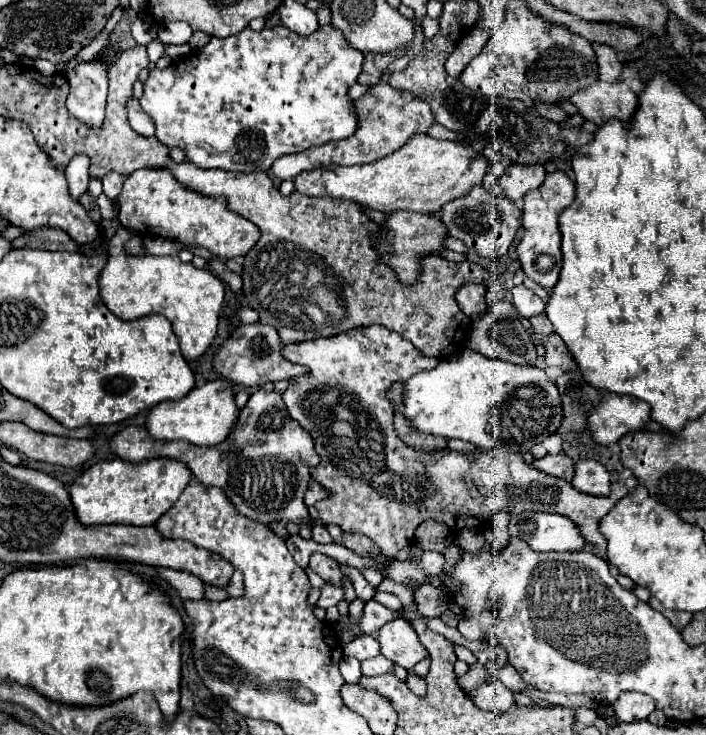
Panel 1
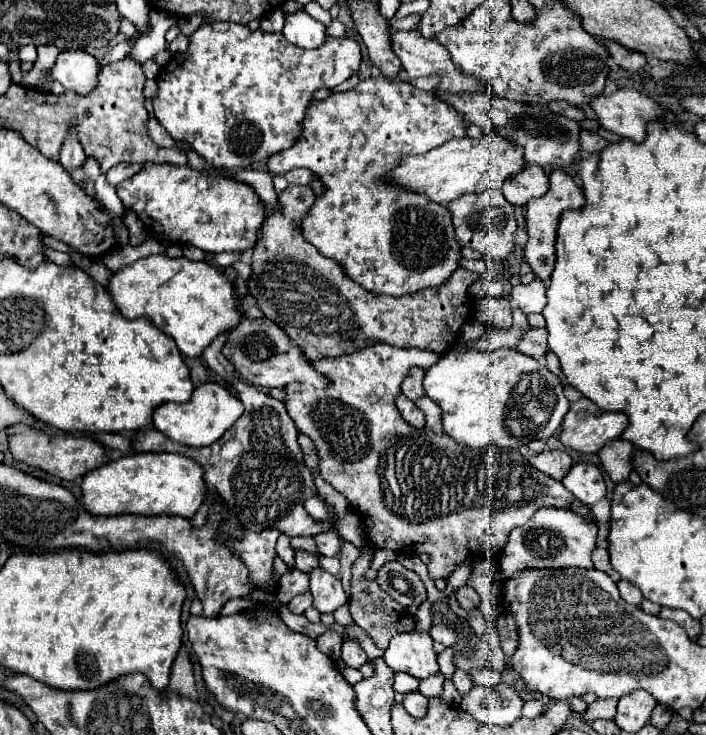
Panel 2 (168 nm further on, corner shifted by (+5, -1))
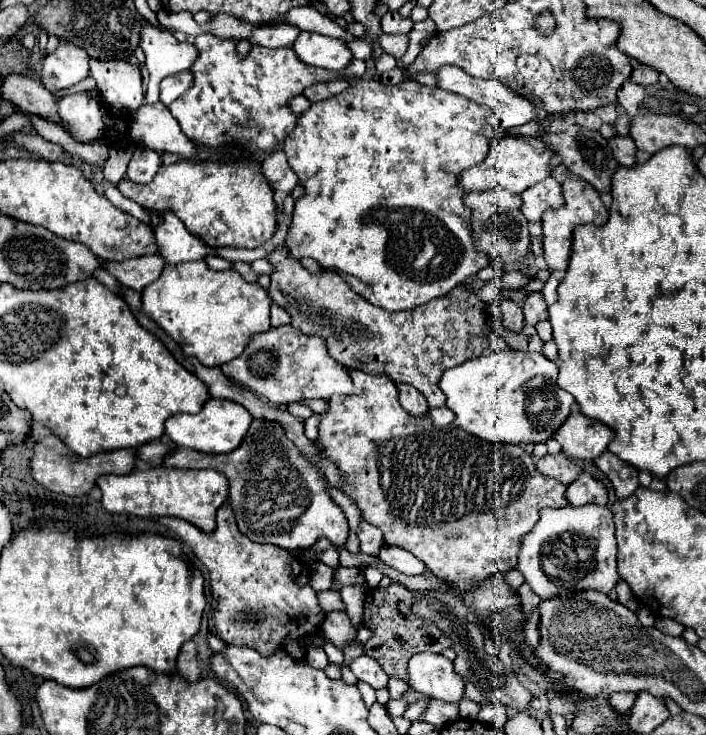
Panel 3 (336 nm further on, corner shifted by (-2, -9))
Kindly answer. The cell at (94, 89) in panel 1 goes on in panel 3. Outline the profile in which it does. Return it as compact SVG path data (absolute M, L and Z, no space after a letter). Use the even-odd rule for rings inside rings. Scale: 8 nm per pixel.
M60 41L60 45L44 57L41 70L42 83L54 96L70 85L76 85L88 77L88 53L72 41ZM66 61L70 61L66 65ZM80 61L80 67L78 67ZM80 69L80 71L78 71ZM80 73L80 77L78 77Z

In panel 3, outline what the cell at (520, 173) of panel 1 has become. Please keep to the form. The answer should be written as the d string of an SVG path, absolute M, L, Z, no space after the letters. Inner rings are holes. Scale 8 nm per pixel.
M552 177L528 187L522 193L522 199L524 199L522 213L528 221L540 221L546 209L558 209L564 205L562 185Z

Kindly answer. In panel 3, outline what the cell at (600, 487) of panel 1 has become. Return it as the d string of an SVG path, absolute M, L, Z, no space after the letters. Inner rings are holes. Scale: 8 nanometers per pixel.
M580 473L580 477L568 485L566 499L570 505L576 505L576 507L586 503L606 505L608 493L606 493L606 487L600 481L596 481L590 473Z

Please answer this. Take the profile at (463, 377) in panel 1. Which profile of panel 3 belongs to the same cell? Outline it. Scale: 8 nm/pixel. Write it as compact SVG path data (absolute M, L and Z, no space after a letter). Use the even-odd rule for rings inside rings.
M482 353L442 373L438 387L456 413L454 425L494 443L544 443L566 421L574 397L556 385L558 367L542 353Z

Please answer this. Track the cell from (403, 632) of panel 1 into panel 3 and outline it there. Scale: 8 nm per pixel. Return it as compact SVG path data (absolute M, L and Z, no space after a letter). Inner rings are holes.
M418 653L408 663L410 687L432 699L458 703L464 695L466 681L454 671L454 663L444 655Z

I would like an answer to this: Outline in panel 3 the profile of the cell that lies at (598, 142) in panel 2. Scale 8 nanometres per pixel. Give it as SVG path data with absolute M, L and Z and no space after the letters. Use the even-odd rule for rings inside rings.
M612 137L608 141L610 149L616 155L616 161L624 167L636 167L636 145L630 137Z

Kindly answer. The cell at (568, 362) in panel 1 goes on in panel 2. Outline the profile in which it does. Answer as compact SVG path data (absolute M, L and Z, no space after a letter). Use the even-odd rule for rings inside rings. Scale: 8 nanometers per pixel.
M531 329L523 337L523 345L517 345L517 349L525 355L533 355L535 359L543 359L547 355L547 331L545 329Z

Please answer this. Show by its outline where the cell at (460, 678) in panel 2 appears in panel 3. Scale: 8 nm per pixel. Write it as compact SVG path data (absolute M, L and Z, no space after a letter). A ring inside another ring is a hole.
M462 697L458 707L460 707L460 719L476 719L476 715L480 711L480 707L476 703L472 703L470 699L466 699L466 697Z

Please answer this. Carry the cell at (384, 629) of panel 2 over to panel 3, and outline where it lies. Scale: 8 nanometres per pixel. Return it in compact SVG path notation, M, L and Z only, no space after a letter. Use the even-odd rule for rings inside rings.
M390 585L386 589L370 589L364 601L364 625L374 631L372 639L364 643L364 653L374 657L388 677L400 677L408 681L408 657L430 651L442 653L444 649L452 647L452 641L436 627L434 621L418 617L412 607L416 601L424 599L424 591L410 591L402 585Z

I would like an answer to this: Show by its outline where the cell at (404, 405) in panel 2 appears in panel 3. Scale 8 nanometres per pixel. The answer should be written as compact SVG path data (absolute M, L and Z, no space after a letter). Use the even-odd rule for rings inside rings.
M396 383L398 393L400 393L400 405L402 409L406 409L412 415L424 415L428 413L428 403L424 399L424 395L420 391L416 391L412 385L408 383Z

